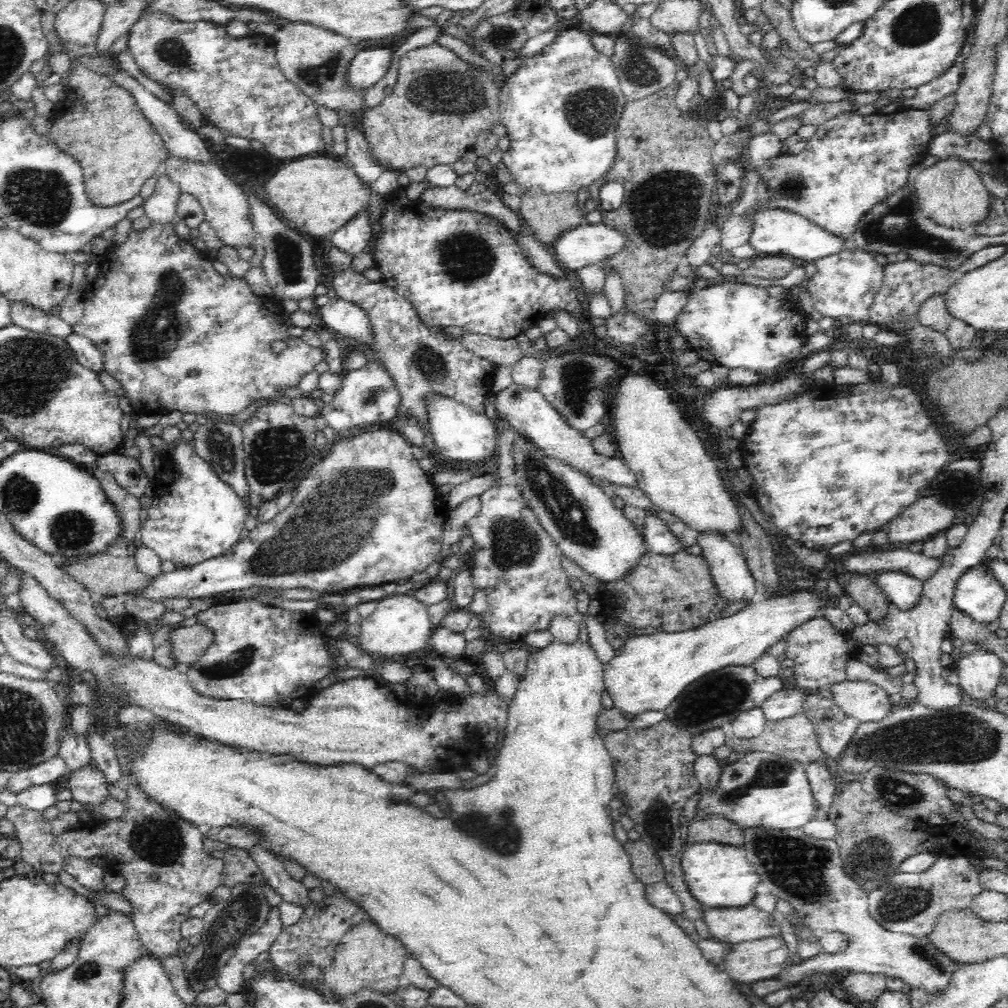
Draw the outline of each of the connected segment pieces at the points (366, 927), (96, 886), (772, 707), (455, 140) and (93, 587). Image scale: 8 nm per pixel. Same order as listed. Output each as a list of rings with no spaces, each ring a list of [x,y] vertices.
[[[368,916],[348,928],[340,948],[336,950],[336,964],[332,964],[332,968],[324,972],[320,982],[328,984],[336,998],[346,996],[346,992],[360,988],[376,988],[386,994],[388,990],[400,986],[400,976],[406,958],[408,950],[404,942],[400,942],[400,938],[392,934],[384,934],[384,928],[380,928],[380,924]]]
[[[66,854],[66,856],[62,856],[62,866],[82,886],[92,888],[92,890],[104,890],[102,888],[102,878],[106,876],[106,868],[90,862],[90,858],[76,856],[76,854]]]
[[[782,690],[776,696],[772,696],[770,700],[766,700],[762,710],[768,722],[782,722],[782,720],[788,720],[800,714],[804,710],[802,708],[804,702],[806,702],[804,690]]]
[[[440,44],[422,46],[400,56],[400,76],[394,86],[392,96],[384,96],[378,106],[362,108],[362,126],[370,142],[374,162],[382,168],[410,170],[410,168],[432,168],[436,164],[454,164],[466,152],[474,150],[476,138],[480,132],[490,130],[494,124],[500,124],[500,92],[490,76],[484,72],[468,68],[454,52],[446,50]]]
[[[96,554],[96,556],[88,556],[88,558],[80,560],[78,564],[72,564],[68,568],[68,572],[70,572],[70,576],[74,580],[78,580],[80,584],[84,584],[88,588],[88,592],[94,594],[94,598],[98,598],[98,596],[140,594],[140,592],[146,592],[148,588],[152,588],[152,584],[156,582],[156,578],[144,574],[138,568],[138,562],[136,562],[134,554],[118,554],[118,556]]]

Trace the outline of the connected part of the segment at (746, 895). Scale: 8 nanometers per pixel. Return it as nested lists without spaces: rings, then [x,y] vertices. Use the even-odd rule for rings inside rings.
[[[688,842],[682,854],[682,868],[690,892],[706,908],[742,908],[752,904],[760,876],[754,870],[752,860],[746,856],[742,846],[722,842]]]

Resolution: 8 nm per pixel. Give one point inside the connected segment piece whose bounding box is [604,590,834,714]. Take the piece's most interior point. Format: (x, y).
(651, 672)

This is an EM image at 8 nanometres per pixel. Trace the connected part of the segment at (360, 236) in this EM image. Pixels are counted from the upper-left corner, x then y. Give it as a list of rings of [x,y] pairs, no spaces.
[[[364,214],[332,234],[332,248],[338,248],[342,254],[350,256],[352,260],[360,258],[370,252],[368,248],[372,242],[372,232],[374,226],[370,224],[368,214]]]

